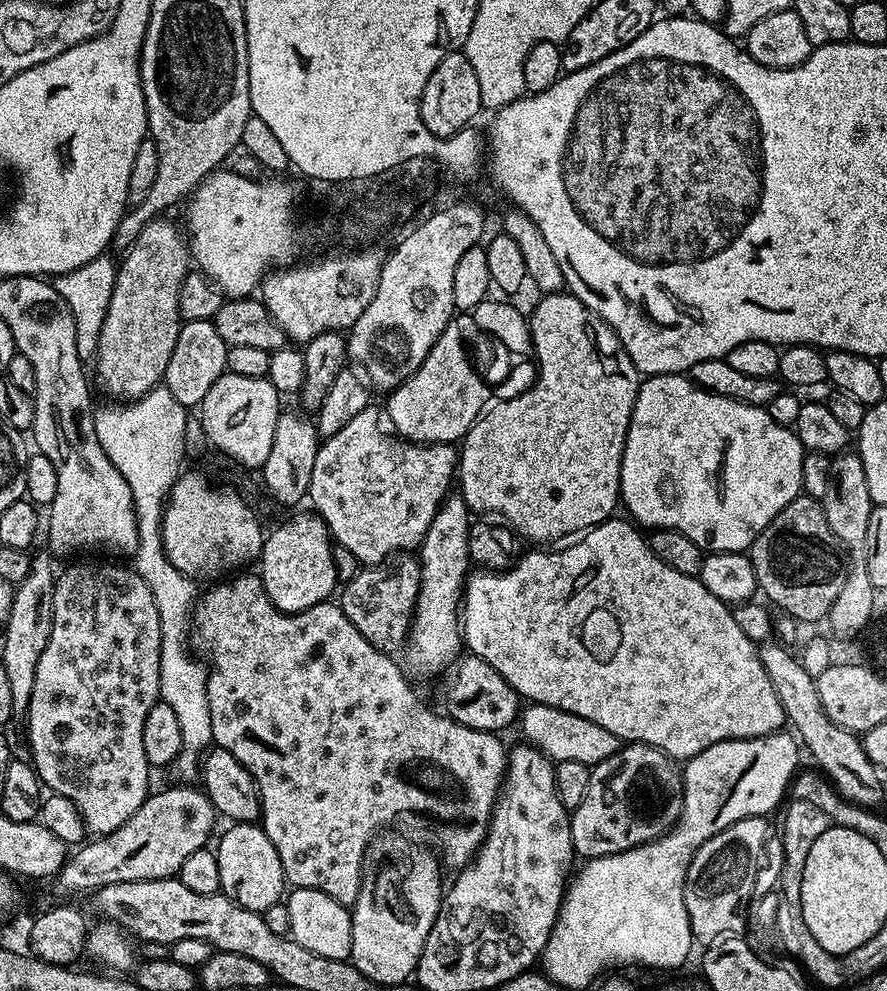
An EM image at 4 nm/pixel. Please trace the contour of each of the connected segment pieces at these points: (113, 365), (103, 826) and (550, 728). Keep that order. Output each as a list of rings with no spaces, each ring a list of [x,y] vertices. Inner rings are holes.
[[[168,218],[151,220],[123,253],[124,261],[119,261],[110,306],[96,343],[96,372],[104,379],[105,386],[116,395],[113,397],[124,402],[140,399],[163,381],[166,366],[170,366],[170,354],[174,354],[174,342],[178,342],[180,333],[182,321],[178,310],[178,292],[182,290],[182,282],[190,271],[190,253],[185,233],[181,229],[179,232],[170,221],[164,219]]]
[[[72,564],[64,573],[55,577],[52,586],[52,629],[50,642],[46,642],[46,650],[42,650],[42,658],[38,658],[38,670],[34,674],[34,690],[28,703],[28,748],[32,751],[30,763],[40,775],[41,785],[49,793],[65,796],[78,806],[78,814],[82,814],[85,829],[93,837],[105,836],[122,822],[130,822],[130,818],[138,811],[138,806],[148,799],[148,772],[150,766],[146,762],[146,750],[142,747],[142,726],[146,724],[146,714],[160,700],[160,619],[158,606],[154,602],[154,594],[146,582],[131,567],[123,568],[120,564]]]
[[[529,703],[518,717],[519,728],[524,735],[521,737],[553,762],[569,760],[591,766],[610,758],[610,754],[622,747],[622,741],[617,736],[610,734],[610,730],[590,722],[590,718],[578,718],[578,714],[558,710],[549,704]]]

